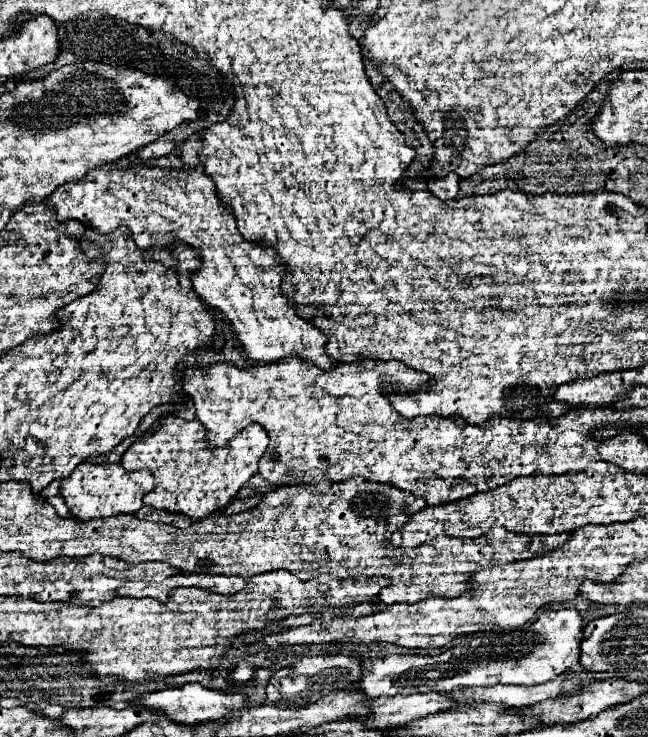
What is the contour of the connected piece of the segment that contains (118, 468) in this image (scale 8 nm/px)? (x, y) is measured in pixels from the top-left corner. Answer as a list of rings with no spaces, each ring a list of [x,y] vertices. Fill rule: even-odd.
[[[82,463],[68,479],[62,479],[60,495],[64,497],[70,513],[88,521],[94,517],[110,517],[118,513],[136,513],[142,507],[142,497],[154,489],[154,475],[148,469],[128,473],[122,465],[94,465]]]

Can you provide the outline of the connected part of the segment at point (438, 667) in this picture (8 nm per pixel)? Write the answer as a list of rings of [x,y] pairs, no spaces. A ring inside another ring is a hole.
[[[546,609],[540,613],[540,617],[534,621],[534,623],[528,623],[526,627],[518,629],[518,631],[502,631],[502,633],[472,633],[472,635],[466,635],[462,643],[458,643],[456,647],[452,649],[446,649],[438,655],[388,655],[384,659],[362,659],[362,681],[358,681],[358,685],[352,685],[352,687],[358,687],[362,689],[370,699],[376,699],[376,697],[382,697],[382,695],[412,695],[412,693],[428,693],[428,691],[442,691],[442,693],[448,693],[452,689],[458,689],[458,687],[492,687],[492,685],[498,685],[498,683],[510,683],[510,685],[538,685],[538,683],[546,683],[546,681],[552,681],[554,677],[562,675],[566,669],[570,669],[574,663],[580,661],[580,641],[582,641],[582,629],[584,629],[584,621],[580,617],[580,613],[576,609]]]

